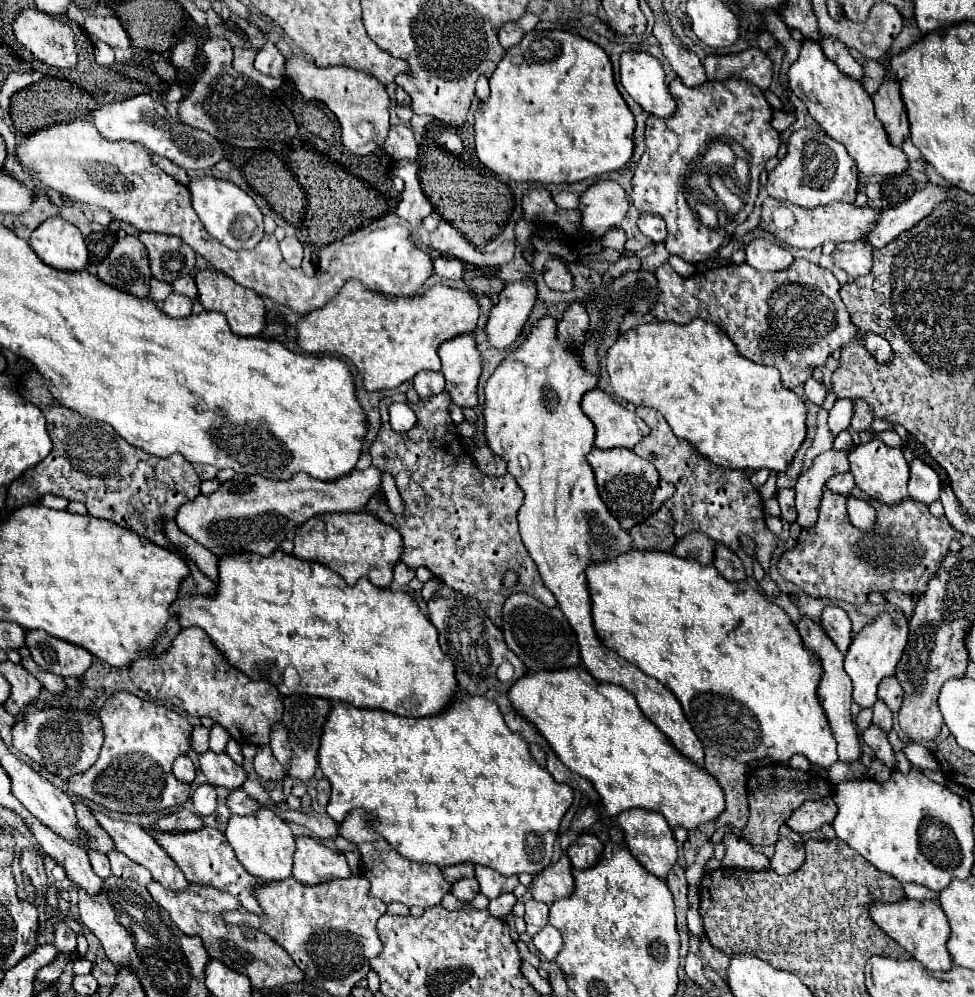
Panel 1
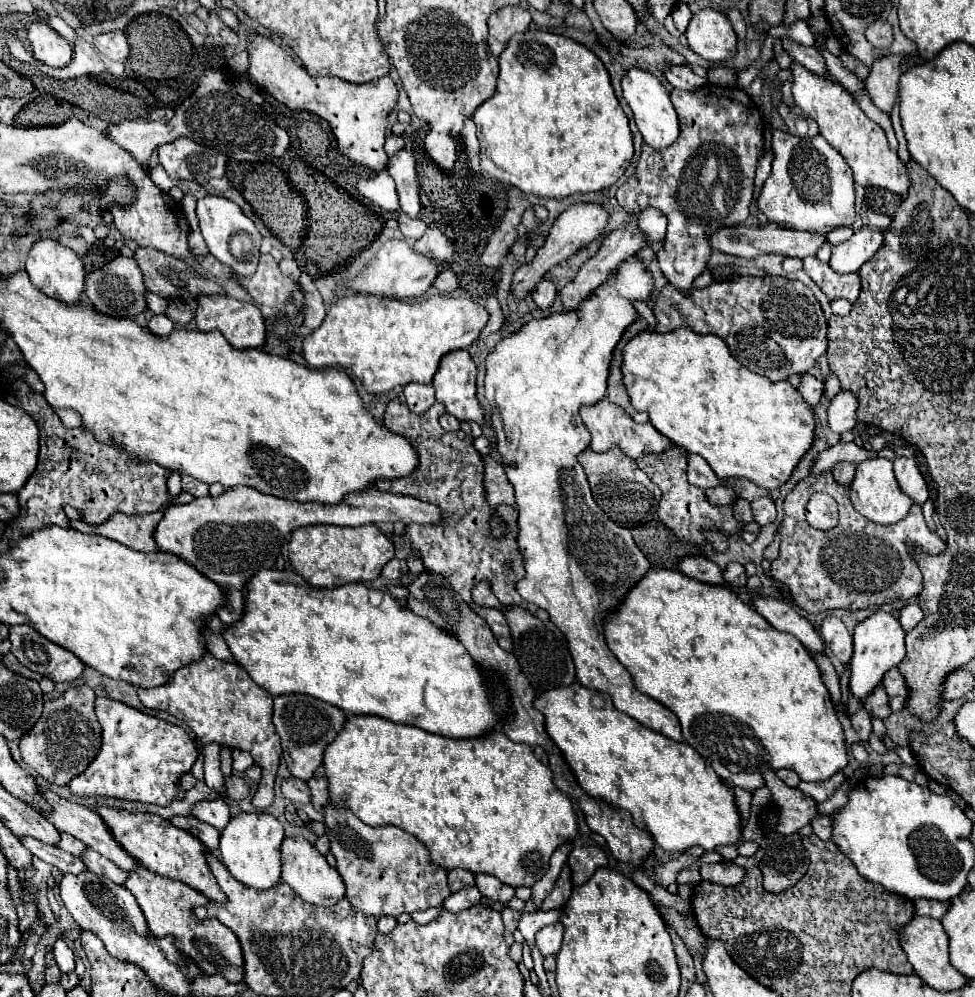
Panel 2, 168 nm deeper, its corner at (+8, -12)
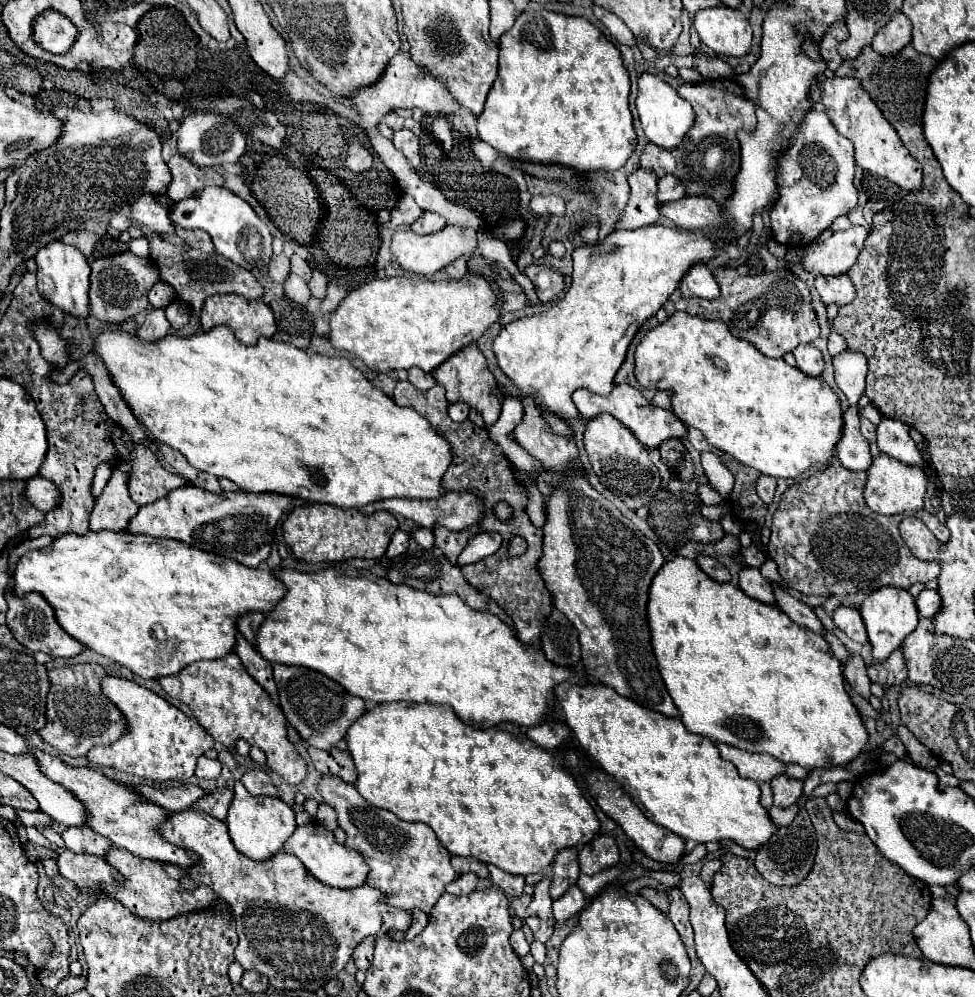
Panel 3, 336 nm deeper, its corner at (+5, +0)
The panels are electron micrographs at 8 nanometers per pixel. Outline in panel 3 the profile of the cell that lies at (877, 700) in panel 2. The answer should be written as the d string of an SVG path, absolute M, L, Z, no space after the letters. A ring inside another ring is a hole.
M901 647L895 649L881 665L887 671L887 681L875 681L875 683L881 683L883 687L889 687L889 685L903 683L907 679L907 665L905 665L905 655L903 655Z

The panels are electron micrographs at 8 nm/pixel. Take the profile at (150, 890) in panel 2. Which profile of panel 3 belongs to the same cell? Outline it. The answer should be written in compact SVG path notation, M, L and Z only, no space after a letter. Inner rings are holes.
M111 847L103 859L119 871L119 875L123 875L123 883L121 885L101 885L101 889L111 895L117 897L125 907L129 907L129 911L135 911L137 915L149 919L169 919L169 917L177 917L181 913L193 913L193 911L201 911L207 907L215 907L215 899L217 895L213 893L213 889L201 885L193 891L187 891L179 885L179 879L185 875L185 871L177 865L171 863L163 863L163 861L153 861L153 859L141 859L135 857L133 853L119 849L119 847Z

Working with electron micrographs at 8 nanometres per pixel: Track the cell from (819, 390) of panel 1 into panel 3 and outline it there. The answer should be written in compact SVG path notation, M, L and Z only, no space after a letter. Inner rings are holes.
M811 343L809 345L799 345L795 351L795 361L797 361L797 367L807 373L809 377L819 377L825 363L823 363L823 357L821 357L821 351L817 347L813 347Z

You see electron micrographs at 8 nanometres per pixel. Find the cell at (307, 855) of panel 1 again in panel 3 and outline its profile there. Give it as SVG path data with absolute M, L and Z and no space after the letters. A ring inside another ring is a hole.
M309 821L307 825L297 827L293 831L293 835L285 841L283 849L285 849L285 853L291 853L291 855L299 857L305 863L305 867L309 869L309 873L313 877L317 877L319 881L323 881L325 885L339 887L339 889L349 889L349 887L361 887L367 881L369 865L365 863L361 853L357 853L353 849L347 849L345 845L339 845L335 841L333 831L325 829L319 821Z

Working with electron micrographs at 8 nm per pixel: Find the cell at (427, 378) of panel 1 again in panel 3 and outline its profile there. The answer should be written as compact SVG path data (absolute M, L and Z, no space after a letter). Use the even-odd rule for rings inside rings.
M411 367L411 369L409 369L409 381L411 381L417 389L423 389L423 391L425 391L425 389L431 389L431 387L435 385L433 375L421 371L419 367Z

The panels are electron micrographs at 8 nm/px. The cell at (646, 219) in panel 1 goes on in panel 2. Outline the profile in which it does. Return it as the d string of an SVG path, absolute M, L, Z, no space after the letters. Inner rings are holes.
M644 209L638 213L638 227L644 233L648 245L662 241L666 235L666 219L656 209Z

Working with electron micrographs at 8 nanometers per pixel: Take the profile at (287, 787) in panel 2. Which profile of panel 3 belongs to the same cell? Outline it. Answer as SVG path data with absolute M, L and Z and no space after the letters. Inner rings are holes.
M323 777L317 789L323 801L335 809L339 827L347 833L345 847L357 849L371 867L367 883L385 891L387 901L393 907L407 911L421 909L429 913L445 893L445 887L459 875L451 867L451 853L439 843L433 829L425 823L401 821L391 811L369 805L359 795L355 785L349 785L337 777Z

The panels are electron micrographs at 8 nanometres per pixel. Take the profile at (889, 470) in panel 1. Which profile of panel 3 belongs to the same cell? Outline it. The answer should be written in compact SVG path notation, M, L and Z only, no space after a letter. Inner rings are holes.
M881 455L873 461L871 469L867 471L869 479L865 485L865 501L867 505L879 515L897 515L905 511L921 511L923 497L927 491L927 477L923 467L901 463L889 455Z

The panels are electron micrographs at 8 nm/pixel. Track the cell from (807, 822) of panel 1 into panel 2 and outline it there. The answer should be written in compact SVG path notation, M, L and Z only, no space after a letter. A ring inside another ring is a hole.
M764 771L762 777L772 793L772 801L778 805L778 809L782 809L782 817L778 821L776 831L788 837L810 825L810 821L818 815L818 803L802 791L784 785L784 781L778 779L774 771Z

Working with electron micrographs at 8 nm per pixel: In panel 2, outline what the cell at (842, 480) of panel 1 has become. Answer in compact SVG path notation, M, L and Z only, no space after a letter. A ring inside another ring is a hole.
M838 463L838 465L834 467L832 475L834 475L834 479L836 479L838 483L842 483L842 485L848 487L850 481L854 479L854 469L856 469L854 463Z

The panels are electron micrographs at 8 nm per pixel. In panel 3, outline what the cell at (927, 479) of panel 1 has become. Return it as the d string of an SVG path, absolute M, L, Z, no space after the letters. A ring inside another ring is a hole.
M883 417L881 423L877 425L877 445L883 453L903 461L903 463L913 463L921 465L921 453L915 447L915 441L909 437L909 425Z

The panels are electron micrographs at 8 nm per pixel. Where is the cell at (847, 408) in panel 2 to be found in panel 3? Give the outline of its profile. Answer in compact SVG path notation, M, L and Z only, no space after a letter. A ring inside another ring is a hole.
M843 351L833 357L835 383L847 395L849 405L857 405L859 397L865 391L865 375L867 375L867 359L859 351Z

